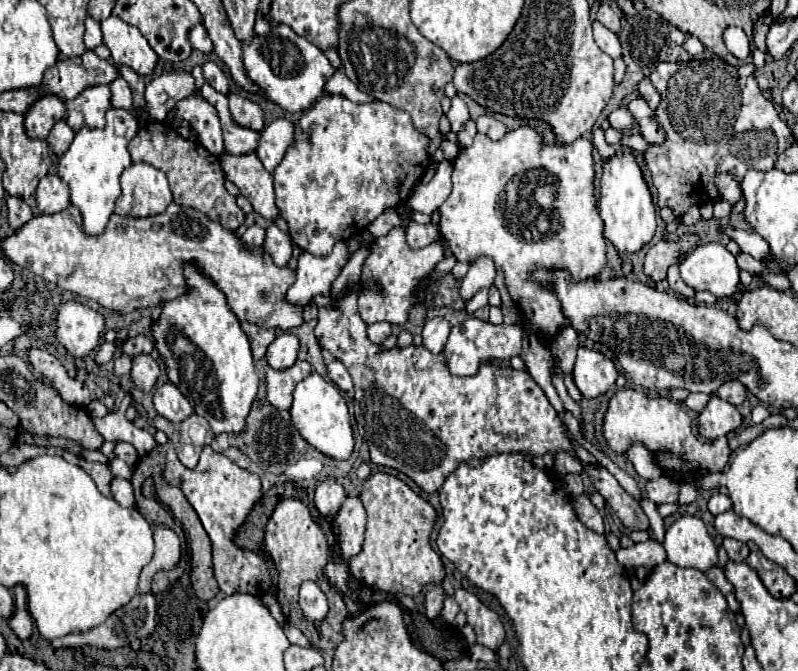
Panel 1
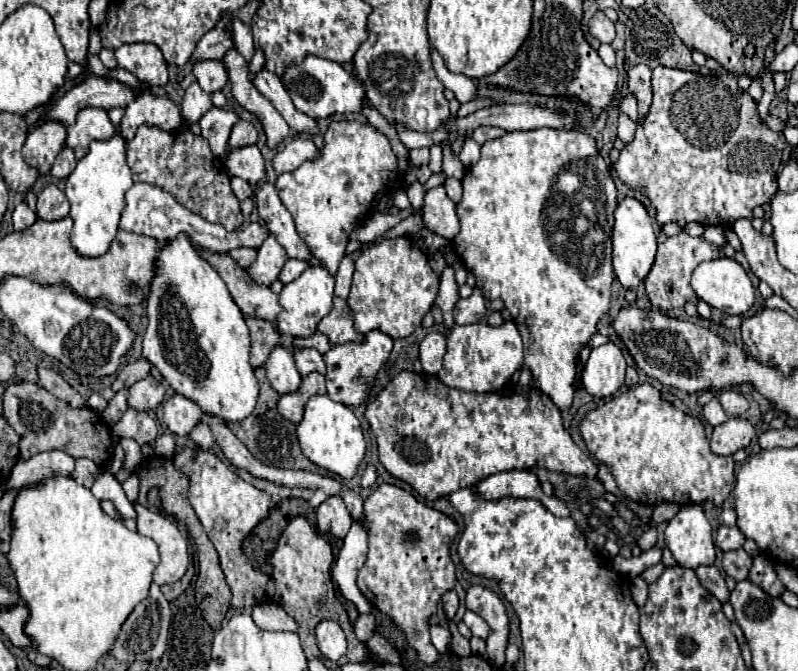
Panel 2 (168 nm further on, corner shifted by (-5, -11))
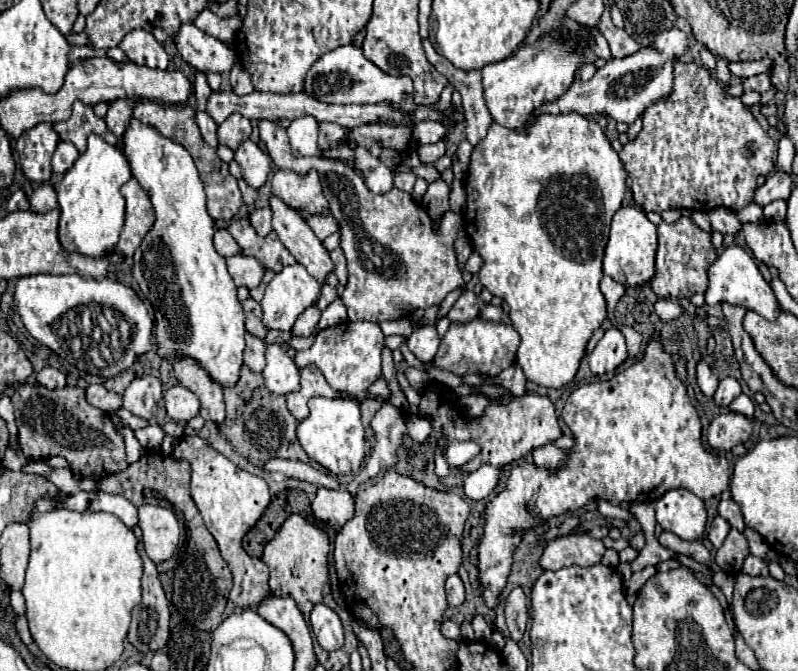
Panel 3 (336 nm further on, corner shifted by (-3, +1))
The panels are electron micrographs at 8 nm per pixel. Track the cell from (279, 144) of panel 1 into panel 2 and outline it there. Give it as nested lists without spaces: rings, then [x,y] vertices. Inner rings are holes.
[[[291,138],[283,150],[273,156],[273,168],[277,174],[297,170],[305,160],[317,156],[317,146],[307,138]]]

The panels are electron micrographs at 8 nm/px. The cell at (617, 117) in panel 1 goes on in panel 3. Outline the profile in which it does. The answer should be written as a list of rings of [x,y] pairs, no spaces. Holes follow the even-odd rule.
[[[675,62],[675,88],[663,102],[651,104],[643,112],[643,130],[633,142],[627,142],[619,152],[625,170],[629,172],[627,186],[633,192],[635,206],[645,212],[665,212],[671,208],[687,208],[709,212],[715,206],[733,212],[751,204],[757,178],[769,174],[775,154],[773,138],[761,128],[757,118],[739,98],[725,96],[723,84],[711,72],[697,64]]]

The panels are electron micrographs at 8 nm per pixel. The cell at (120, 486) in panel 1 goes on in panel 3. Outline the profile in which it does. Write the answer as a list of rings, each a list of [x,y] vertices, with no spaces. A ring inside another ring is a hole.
[[[113,412],[113,414],[109,414],[111,416],[111,420],[113,420],[113,424],[115,424],[115,428],[117,428],[117,432],[123,436],[123,440],[125,440],[125,446],[127,446],[127,462],[131,464],[131,462],[135,462],[135,460],[139,460],[139,456],[143,454],[143,448],[141,448],[141,444],[139,444],[139,440],[135,438],[135,434],[133,434],[133,430],[129,428],[129,426],[125,426],[123,422],[121,422],[121,418]]]

